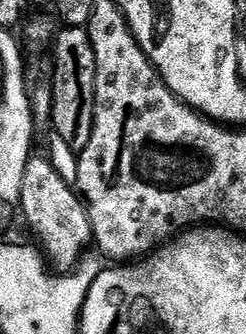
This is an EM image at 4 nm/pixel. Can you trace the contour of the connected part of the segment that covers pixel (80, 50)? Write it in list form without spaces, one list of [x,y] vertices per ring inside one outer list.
[[[65,27],[53,37],[53,115],[52,132],[57,133],[78,155],[91,143],[95,123],[95,47],[91,47],[88,28]]]

